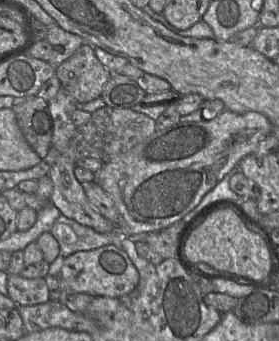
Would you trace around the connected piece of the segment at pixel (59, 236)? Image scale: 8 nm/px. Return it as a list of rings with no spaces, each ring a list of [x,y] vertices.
[[[60,215],[52,226],[50,233],[59,244],[59,254],[50,263],[48,274],[59,277],[65,258],[78,251],[94,250],[106,245],[114,244],[114,231],[112,234],[103,234]]]

